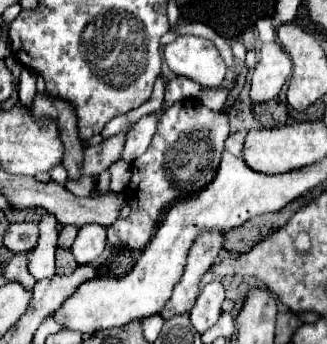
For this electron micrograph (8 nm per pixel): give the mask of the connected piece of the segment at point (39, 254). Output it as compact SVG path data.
M48 214L40 222L40 240L36 248L30 252L30 274L36 280L42 280L54 274L56 240L58 240L58 234L56 234L56 228L52 228L52 214Z

